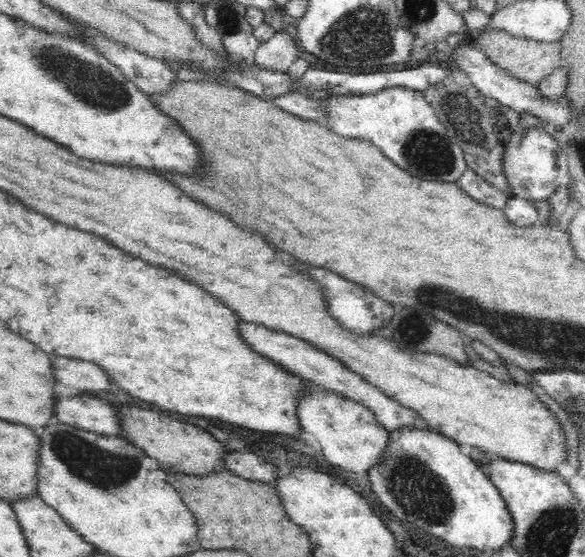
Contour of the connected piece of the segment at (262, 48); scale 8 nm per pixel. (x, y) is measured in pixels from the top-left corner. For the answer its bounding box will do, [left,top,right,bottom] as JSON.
[254,29,302,73]

